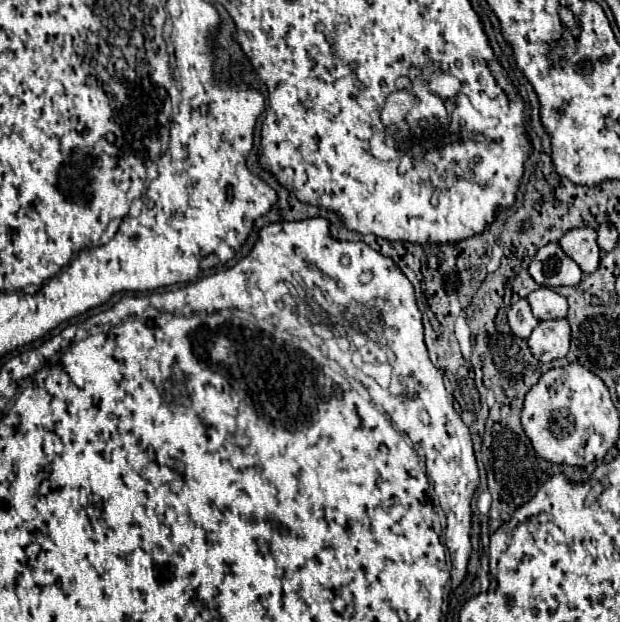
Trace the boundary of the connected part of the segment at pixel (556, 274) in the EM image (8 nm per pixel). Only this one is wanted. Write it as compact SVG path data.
M551 242L535 254L529 264L529 274L541 286L577 286L583 278L583 270L561 250L557 242Z

